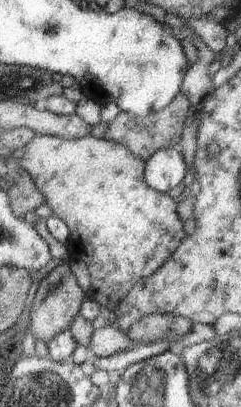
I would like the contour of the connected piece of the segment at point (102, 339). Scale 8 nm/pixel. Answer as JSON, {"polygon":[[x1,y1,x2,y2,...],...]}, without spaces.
{"polygon":[[107,325,93,331,88,348,90,355,107,357,113,356,115,352,126,351,134,347,134,343,126,332,119,330,117,326]]}

